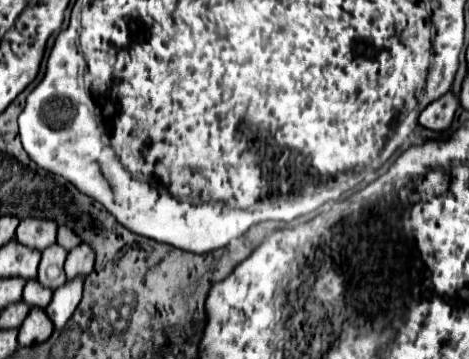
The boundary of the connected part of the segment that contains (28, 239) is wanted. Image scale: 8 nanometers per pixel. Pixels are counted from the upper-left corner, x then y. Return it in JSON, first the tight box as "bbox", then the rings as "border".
{"bbox":[17,218,57,250],"border":[[[25,218],[17,226],[17,242],[27,248],[35,250],[49,248],[51,244],[55,244],[55,236],[57,236],[57,224],[51,220]]]}

